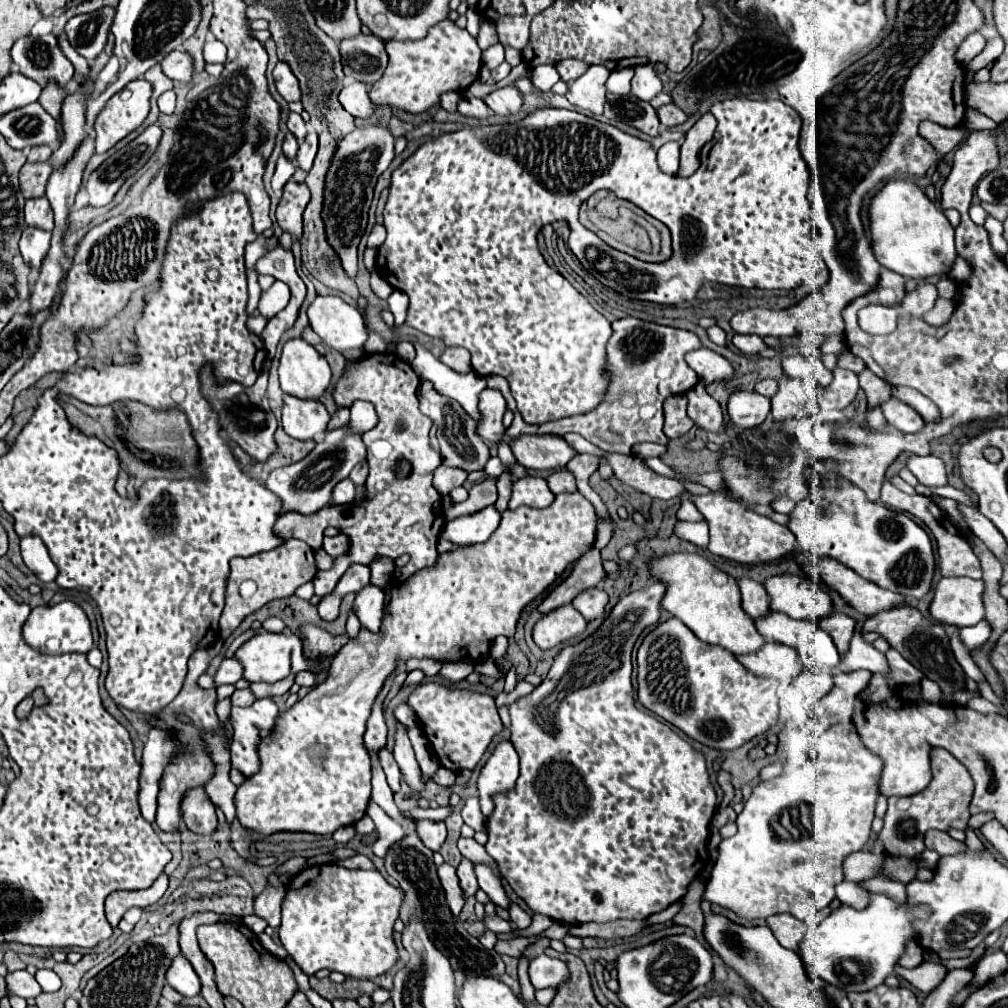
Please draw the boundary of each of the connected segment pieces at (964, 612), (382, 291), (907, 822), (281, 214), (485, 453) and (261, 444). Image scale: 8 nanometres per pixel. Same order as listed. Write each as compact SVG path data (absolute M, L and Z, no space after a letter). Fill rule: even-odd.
M941 578L931 602L931 618L957 628L975 626L983 618L983 580Z
M371 270L371 290L373 290L379 298L387 300L389 294L393 292L393 286L391 286L387 280L383 280L383 278L377 274L377 270Z
M933 748L931 750L931 770L933 770L933 780L923 792L917 792L913 796L905 798L889 798L889 806L885 812L885 826L879 832L879 838L883 842L883 848L889 856L905 856L905 858L915 858L925 850L923 836L927 830L937 828L947 832L949 828L965 830L967 820L969 820L969 802L973 798L973 778L967 772L967 768L955 760L953 754L947 750Z
M289 180L283 186L283 196L277 206L277 222L285 232L291 232L295 240L301 238L301 214L309 202L309 188Z
M423 380L419 386L419 402L421 402L421 412L427 414L429 418L433 418L437 430L437 440L441 444L441 456L443 456L443 464L451 466L451 468L461 468L465 472L475 472L475 470L483 470L487 460L491 458L487 444L481 440L481 436L475 432L477 422L461 408L459 402L439 394L433 384L429 380Z
M203 368L201 370L201 384L203 384L205 398L209 398L211 406L219 414L219 422L221 422L221 428L223 428L225 436L229 440L237 442L255 460L265 462L273 454L273 450L277 448L275 440L273 440L273 434L275 434L275 428L277 428L277 420L275 420L275 416L273 416L273 412L269 408L269 400L265 396L267 370L259 374L259 378L257 378L257 382L253 386L245 388L245 386L235 384L235 382L225 382L223 386L217 386L215 378L211 374L211 368Z

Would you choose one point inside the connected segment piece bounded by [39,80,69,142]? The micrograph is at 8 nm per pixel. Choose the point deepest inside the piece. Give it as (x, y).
(52, 97)

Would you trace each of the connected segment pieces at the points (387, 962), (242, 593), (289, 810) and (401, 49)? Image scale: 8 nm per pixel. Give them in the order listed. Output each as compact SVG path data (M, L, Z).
M335 864L311 866L297 874L287 884L287 896L283 902L283 920L279 928L281 944L295 964L313 976L321 968L337 970L351 978L375 978L387 972L399 958L393 942L393 924L399 918L401 890L393 888L379 872L367 870L347 870Z
M294 538L269 552L261 552L249 558L233 558L225 590L225 610L219 620L221 636L227 638L249 614L257 612L267 602L293 596L295 590L301 584L313 580L315 574L317 568L313 550L305 542Z
M579 492L557 494L555 502L545 510L535 510L535 508L525 508L525 506L521 506L517 510L505 510L501 514L499 528L493 532L493 538L489 538L481 546L469 546L469 550L457 548L449 554L441 554L439 556L441 562L437 562L437 566L433 566L433 570L419 570L417 574L413 574L413 578L409 578L409 582L405 582L405 586L397 586L397 590L391 588L391 602L385 608L381 634L369 634L369 630L361 628L357 640L349 640L345 650L341 650L341 654L337 654L337 658L333 658L333 662L329 666L329 678L325 682L321 682L319 686L315 686L303 700L299 700L283 716L279 716L269 738L259 740L257 754L259 754L259 760L261 760L261 768L251 778L245 778L245 782L239 786L239 790L235 794L237 820L241 822L241 826L247 828L249 832L261 834L261 838L269 836L269 834L275 834L275 832L311 832L311 834L327 836L327 834L333 834L341 826L353 826L357 820L361 820L365 816L365 810L367 810L367 804L369 804L369 798L371 798L371 764L369 764L369 754L367 754L365 744L363 744L363 734L365 734L367 718L371 714L371 704L377 698L385 678L395 668L405 664L409 658L431 658L431 660L439 660L439 662L459 660L459 662L469 662L469 664L483 662L489 654L489 648L491 648L495 636L505 634L507 638L511 638L515 634L515 624L519 620L519 614L521 614L523 606L529 604L533 598L537 598L547 586L551 586L565 572L565 568L569 564L573 564L577 558L581 558L581 554L591 550L591 546L595 542L595 528L597 528L597 516L595 516L593 504L585 496L581 496Z
M443 20L429 28L423 40L407 42L387 42L389 66L379 82L373 84L369 92L373 104L397 106L411 114L421 114L439 102L443 92L463 92L471 86L481 68L481 48L477 40L467 32L455 26L455 22Z

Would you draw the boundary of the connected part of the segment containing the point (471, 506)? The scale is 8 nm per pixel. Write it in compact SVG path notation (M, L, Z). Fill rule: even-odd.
M487 480L483 484L475 484L471 490L469 490L469 498L461 504L453 504L445 516L449 520L455 520L459 516L469 516L469 514L475 514L491 504L495 504L497 500L497 488L495 488L495 480Z

